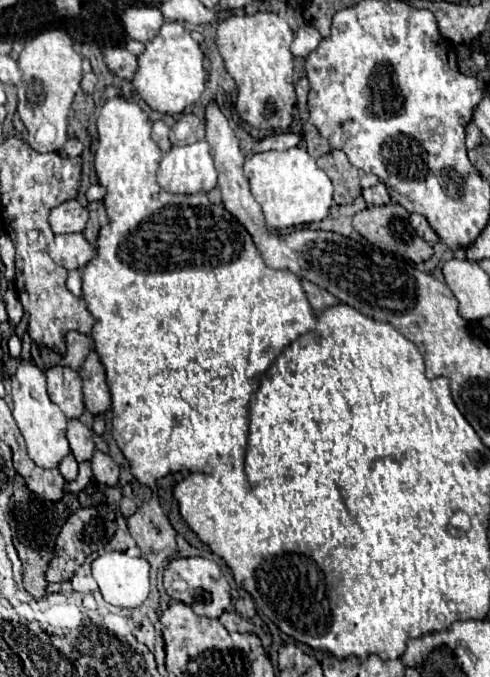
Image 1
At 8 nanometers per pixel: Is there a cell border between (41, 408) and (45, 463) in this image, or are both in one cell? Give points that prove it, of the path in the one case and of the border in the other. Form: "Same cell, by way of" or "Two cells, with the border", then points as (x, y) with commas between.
Same cell, by way of (42, 447)

